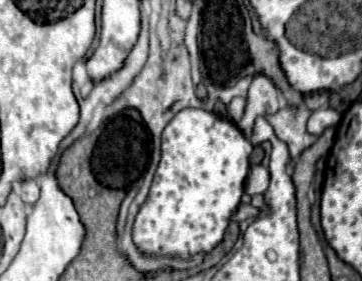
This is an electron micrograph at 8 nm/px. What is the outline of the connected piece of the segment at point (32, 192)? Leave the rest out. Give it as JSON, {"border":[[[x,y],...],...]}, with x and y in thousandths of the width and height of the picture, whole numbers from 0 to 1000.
{"border":[[[75,637],[58,651],[58,708],[75,730],[91,730],[108,708],[108,658],[97,637]]]}

